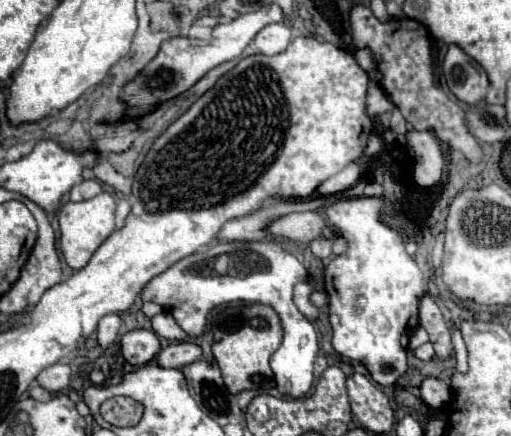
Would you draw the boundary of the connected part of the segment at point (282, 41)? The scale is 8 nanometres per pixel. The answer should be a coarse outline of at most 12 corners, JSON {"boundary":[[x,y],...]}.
{"boundary":[[271,23],[253,39],[263,55],[285,51],[291,41],[287,23]]}

